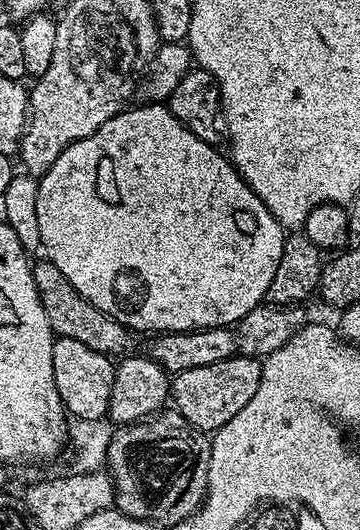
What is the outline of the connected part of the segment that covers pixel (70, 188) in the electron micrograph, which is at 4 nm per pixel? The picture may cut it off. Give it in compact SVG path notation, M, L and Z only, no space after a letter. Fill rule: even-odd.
M140 103L139 108L134 106L128 107L126 110L119 112L113 118L109 118L109 122L105 122L96 132L89 134L85 138L81 138L77 142L73 142L62 152L57 158L57 162L53 162L53 166L49 166L49 170L41 177L38 177L39 189L37 190L37 225L40 230L41 252L46 259L53 262L53 266L57 266L57 270L61 270L61 274L65 274L65 278L69 278L69 282L73 282L73 290L77 290L77 294L81 294L81 298L85 298L93 306L97 306L97 310L101 310L105 314L109 314L117 322L121 322L125 327L134 330L136 333L147 332L146 334L162 334L165 332L195 332L199 328L226 328L228 326L238 325L241 318L245 318L245 314L249 314L249 310L256 308L258 304L264 303L267 291L269 290L269 282L273 282L273 274L277 274L277 262L281 262L281 250L285 239L285 229L277 222L277 218L273 218L273 214L269 214L269 210L265 206L265 202L261 202L261 198L257 198L257 194L253 194L253 190L244 182L243 176L239 169L231 163L226 155L223 156L218 151L216 145L206 144L201 138L197 138L197 134L193 134L183 123L173 115L170 107L163 104L144 104Z

